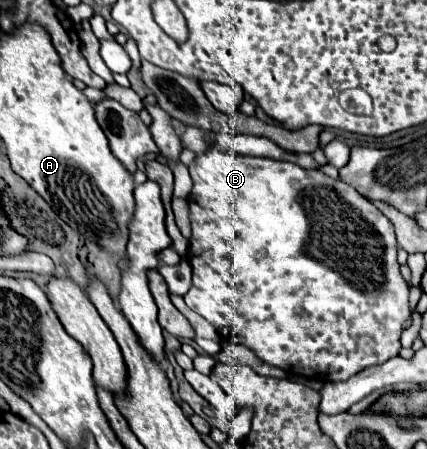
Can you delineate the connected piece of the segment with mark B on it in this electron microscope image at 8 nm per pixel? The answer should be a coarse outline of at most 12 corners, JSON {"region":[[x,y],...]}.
{"region":[[214,144],[192,288],[224,342],[322,382],[398,354],[392,224]]}

